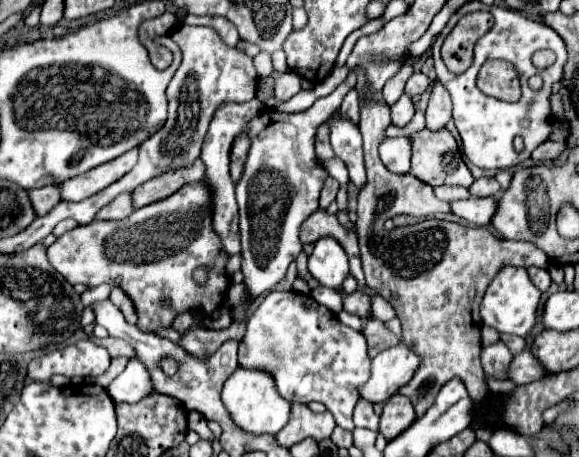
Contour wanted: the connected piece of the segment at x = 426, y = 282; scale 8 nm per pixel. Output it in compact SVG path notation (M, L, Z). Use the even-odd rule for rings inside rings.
M360 102L360 132L364 138L364 164L366 164L366 186L362 186L358 196L358 242L360 242L360 254L362 254L362 268L366 274L366 284L380 292L382 298L386 298L400 322L402 322L402 334L404 344L410 346L416 354L422 356L422 364L414 378L402 386L400 394L408 396L416 414L424 414L428 406L434 404L434 398L438 390L454 376L458 376L467 387L474 407L477 411L485 409L490 394L490 388L484 378L484 370L480 364L480 302L482 294L486 292L486 286L492 282L496 270L500 266L540 266L548 268L550 260L546 254L542 254L532 242L518 242L518 240L504 240L496 238L486 228L468 228L454 222L444 220L424 220L412 226L398 226L394 230L384 228L384 188L386 184L398 184L398 180L412 180L414 176L410 172L406 174L394 174L382 166L382 160L378 158L378 146L386 140L386 128L392 124L390 120L390 108L386 104L378 102Z

